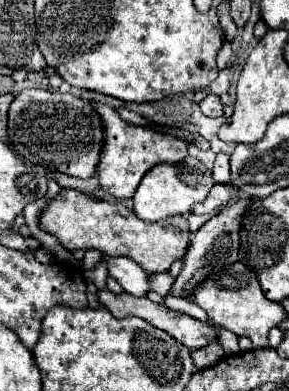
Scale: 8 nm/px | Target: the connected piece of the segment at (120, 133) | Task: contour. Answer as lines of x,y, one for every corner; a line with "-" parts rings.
92,101
92,109
100,115
104,129
104,145
100,151
100,161
96,167
96,175
100,179
100,189
116,199
130,199
148,169
158,163
180,163
188,155
188,143
172,137
168,133
158,133
148,127
138,127
126,123
116,109
106,103

